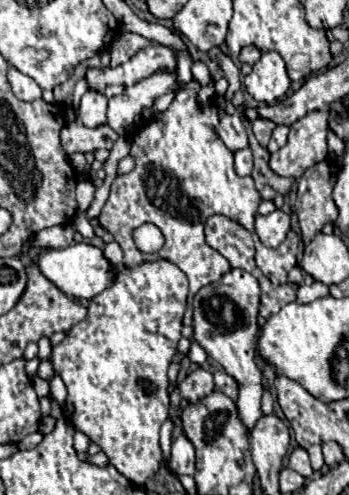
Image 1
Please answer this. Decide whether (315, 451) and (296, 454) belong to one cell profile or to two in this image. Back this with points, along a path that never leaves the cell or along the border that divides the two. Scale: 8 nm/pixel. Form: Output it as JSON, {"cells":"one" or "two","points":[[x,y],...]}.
{"cells":"two","points":[[307,451],[310,458],[311,466],[314,472],[318,473]]}

